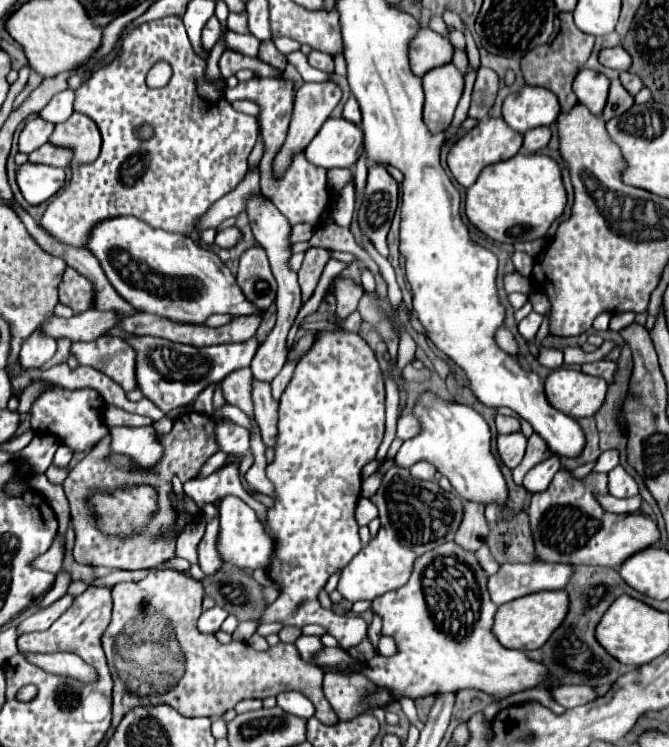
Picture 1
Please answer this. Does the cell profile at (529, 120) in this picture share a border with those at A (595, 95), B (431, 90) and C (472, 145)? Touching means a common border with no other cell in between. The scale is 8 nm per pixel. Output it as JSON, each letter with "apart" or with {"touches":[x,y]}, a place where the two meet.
{"A":"apart","B":"apart","C":{"touches":[511,127]}}

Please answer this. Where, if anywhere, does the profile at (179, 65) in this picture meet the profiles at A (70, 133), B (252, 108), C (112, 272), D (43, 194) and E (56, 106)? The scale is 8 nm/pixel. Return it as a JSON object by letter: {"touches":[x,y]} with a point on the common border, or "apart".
{"A":{"touches":[99,133]},"B":{"touches":[241,111]},"C":{"touches":[143,221]},"D":{"touches":[58,191]},"E":{"touches":[73,100]}}

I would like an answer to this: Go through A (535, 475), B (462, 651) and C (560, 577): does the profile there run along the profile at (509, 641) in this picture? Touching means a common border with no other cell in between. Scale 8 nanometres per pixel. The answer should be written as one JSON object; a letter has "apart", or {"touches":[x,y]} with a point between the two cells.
{"A":"apart","B":{"touches":[499,641]},"C":{"touches":[529,593]}}

